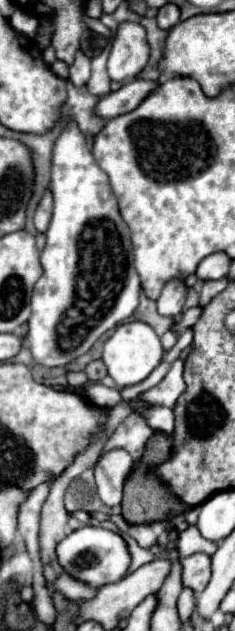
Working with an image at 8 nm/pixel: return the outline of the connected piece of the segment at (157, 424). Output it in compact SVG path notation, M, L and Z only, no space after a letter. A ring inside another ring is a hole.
M133 400L131 408L135 414L139 414L149 428L159 432L173 432L173 410L161 404L153 404L147 400Z

